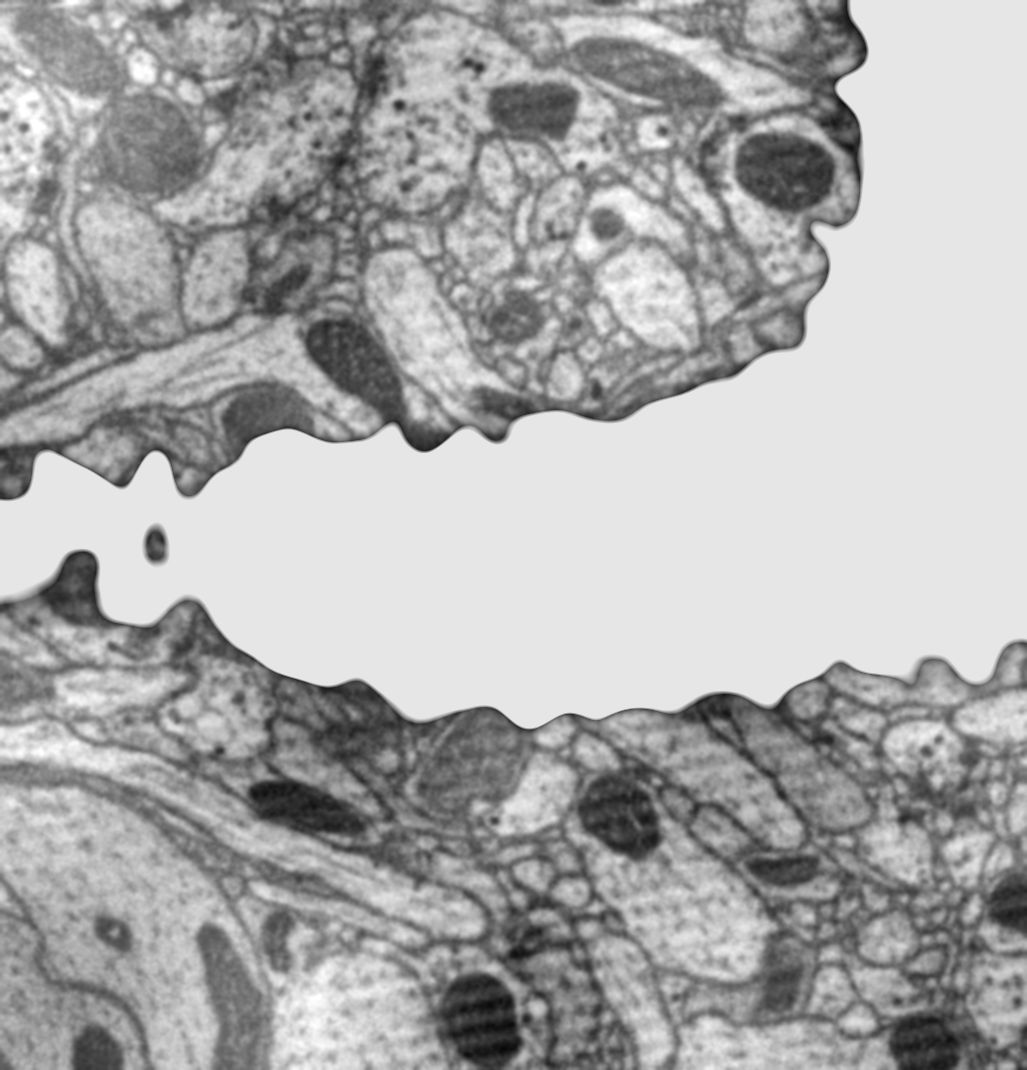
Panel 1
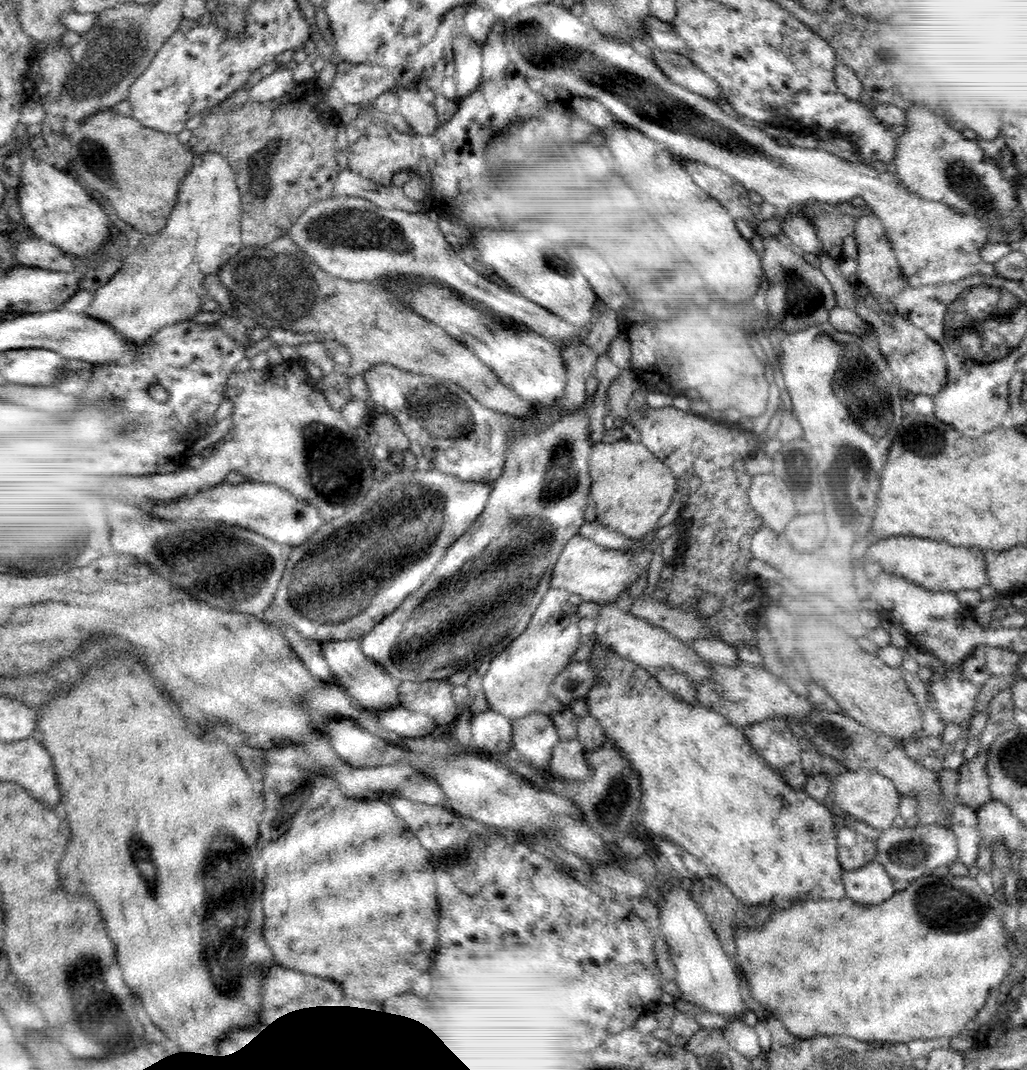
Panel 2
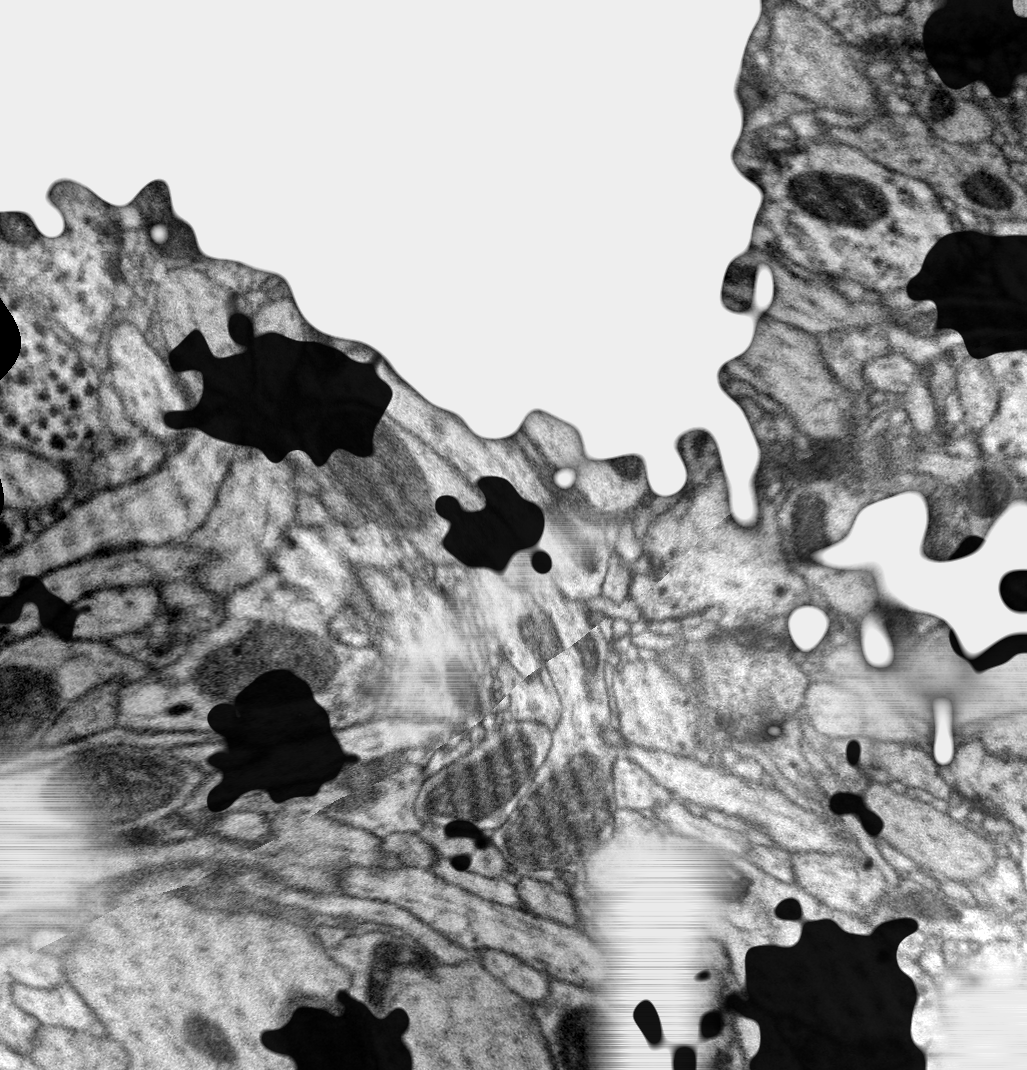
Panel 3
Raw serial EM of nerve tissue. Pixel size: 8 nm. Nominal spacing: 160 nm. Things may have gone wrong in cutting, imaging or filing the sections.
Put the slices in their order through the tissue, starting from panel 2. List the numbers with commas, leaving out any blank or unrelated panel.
2, 3, 1

